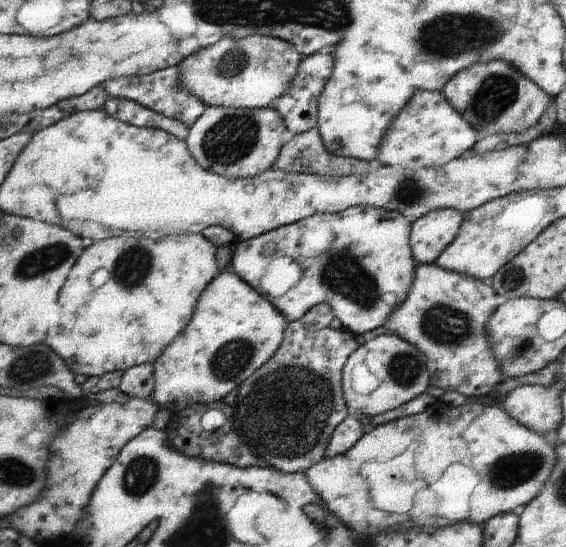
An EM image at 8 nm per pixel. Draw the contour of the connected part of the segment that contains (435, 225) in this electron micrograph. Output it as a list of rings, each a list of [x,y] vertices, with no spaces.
[[[439,209],[411,224],[410,249],[417,264],[433,264],[454,241],[463,214],[453,209]]]

